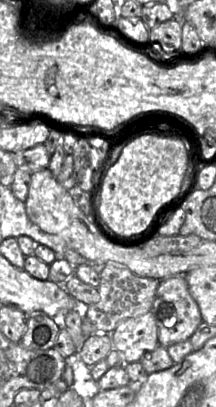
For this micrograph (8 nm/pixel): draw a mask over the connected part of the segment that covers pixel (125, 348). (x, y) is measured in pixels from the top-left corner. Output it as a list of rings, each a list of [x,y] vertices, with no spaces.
[[[149,311],[121,321],[113,331],[112,343],[114,349],[123,354],[127,363],[141,361],[146,353],[152,352],[159,345],[158,326],[153,313]]]

